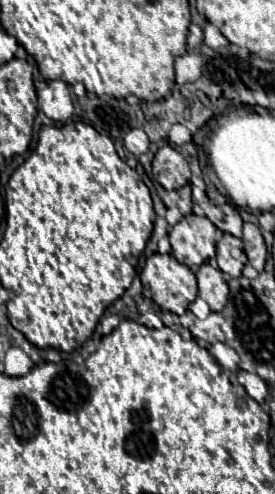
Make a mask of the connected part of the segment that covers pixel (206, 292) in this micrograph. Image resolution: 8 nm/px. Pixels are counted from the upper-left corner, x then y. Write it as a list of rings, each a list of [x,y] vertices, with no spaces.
[[[203,263],[197,269],[197,281],[199,281],[199,297],[209,303],[211,311],[223,311],[229,295],[223,273],[211,263]]]

